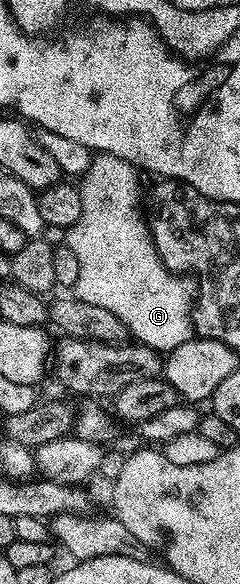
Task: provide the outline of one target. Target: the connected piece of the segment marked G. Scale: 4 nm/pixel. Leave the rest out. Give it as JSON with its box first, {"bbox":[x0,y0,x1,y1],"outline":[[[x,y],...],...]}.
{"bbox":[67,152,191,354],"outline":[[[102,152],[94,155],[91,166],[86,170],[85,175],[80,177],[79,187],[81,190],[82,210],[79,218],[74,222],[73,227],[67,232],[67,246],[75,254],[75,258],[79,258],[79,278],[77,279],[77,287],[75,289],[75,296],[83,302],[90,303],[94,306],[101,306],[109,310],[115,317],[126,324],[128,331],[131,333],[132,339],[139,344],[145,344],[149,348],[154,348],[156,352],[167,354],[171,350],[175,350],[175,346],[179,346],[183,342],[187,342],[191,338],[191,292],[185,289],[185,284],[180,275],[174,274],[163,263],[160,256],[158,256],[153,240],[147,231],[146,221],[137,213],[137,207],[140,206],[141,200],[143,204],[143,188],[141,192],[141,180],[138,169],[134,168],[132,164],[128,164],[123,158],[115,158],[111,154]]]}

